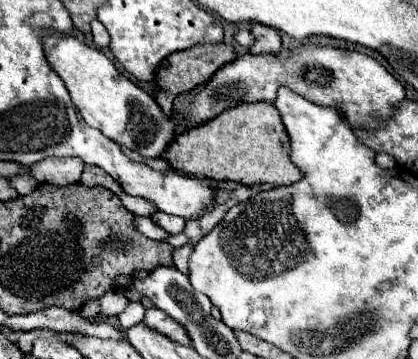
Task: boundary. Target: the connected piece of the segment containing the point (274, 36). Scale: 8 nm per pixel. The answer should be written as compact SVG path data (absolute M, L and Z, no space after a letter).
M254 23L252 25L252 35L256 37L256 43L250 47L250 53L254 53L254 55L264 55L264 53L278 55L280 53L282 39L280 39L280 33L276 29Z

